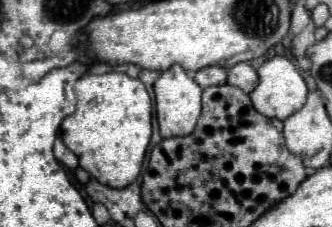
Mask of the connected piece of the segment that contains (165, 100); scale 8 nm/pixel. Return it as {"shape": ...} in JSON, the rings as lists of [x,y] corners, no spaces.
{"shape":[[[172,66],[154,82],[154,94],[156,94],[156,114],[160,124],[162,138],[172,136],[188,136],[192,134],[200,112],[202,112],[202,88],[196,84],[196,80],[182,70],[182,66]]]}

